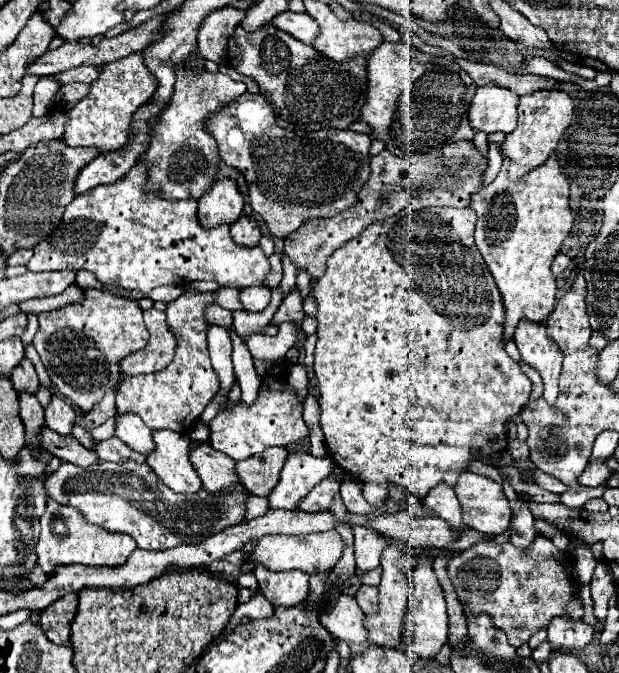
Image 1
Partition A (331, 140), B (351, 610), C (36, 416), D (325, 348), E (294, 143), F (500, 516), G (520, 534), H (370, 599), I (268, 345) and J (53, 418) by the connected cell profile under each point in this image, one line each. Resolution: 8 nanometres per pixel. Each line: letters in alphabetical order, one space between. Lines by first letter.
A E
B
C
D
F
G
H
I
J

